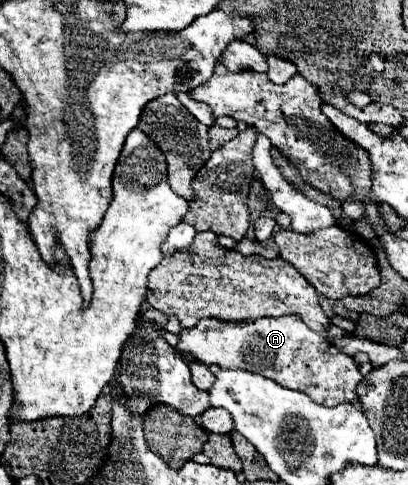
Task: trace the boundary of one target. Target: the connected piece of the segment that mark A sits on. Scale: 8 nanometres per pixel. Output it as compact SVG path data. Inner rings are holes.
M281 315L281 317L261 317L261 319L247 319L247 321L221 321L221 319L203 319L193 329L183 329L179 333L179 351L193 353L205 365L219 365L221 369L243 369L259 375L267 375L275 379L275 383L303 391L315 403L325 407L335 407L341 403L351 403L357 399L357 385L363 379L353 357L335 351L327 339L315 335L297 315Z

